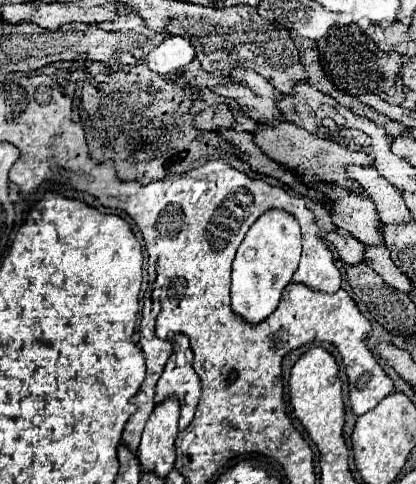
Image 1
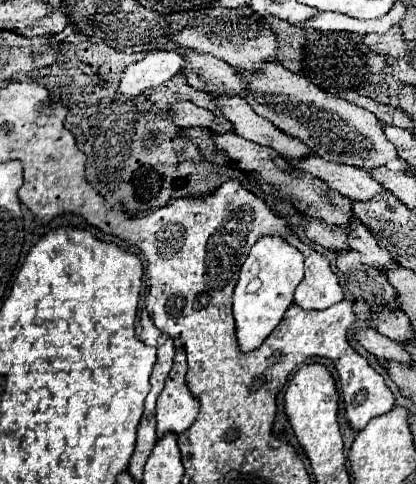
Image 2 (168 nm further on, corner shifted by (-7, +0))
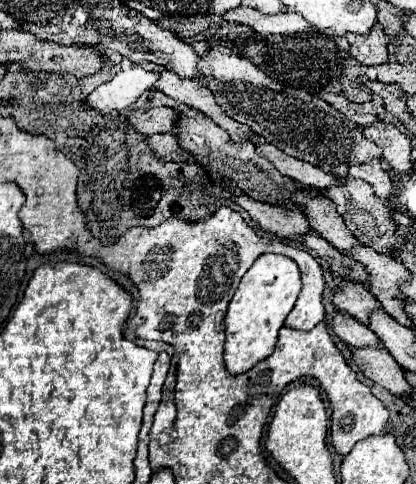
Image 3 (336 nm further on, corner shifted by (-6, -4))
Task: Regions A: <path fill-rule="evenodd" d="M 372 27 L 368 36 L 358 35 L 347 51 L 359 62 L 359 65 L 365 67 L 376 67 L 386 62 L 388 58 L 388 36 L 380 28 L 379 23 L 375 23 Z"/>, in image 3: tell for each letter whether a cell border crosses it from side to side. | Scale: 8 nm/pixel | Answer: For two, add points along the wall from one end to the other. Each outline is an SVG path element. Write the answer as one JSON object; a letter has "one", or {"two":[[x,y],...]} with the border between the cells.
{"A":"one"}

